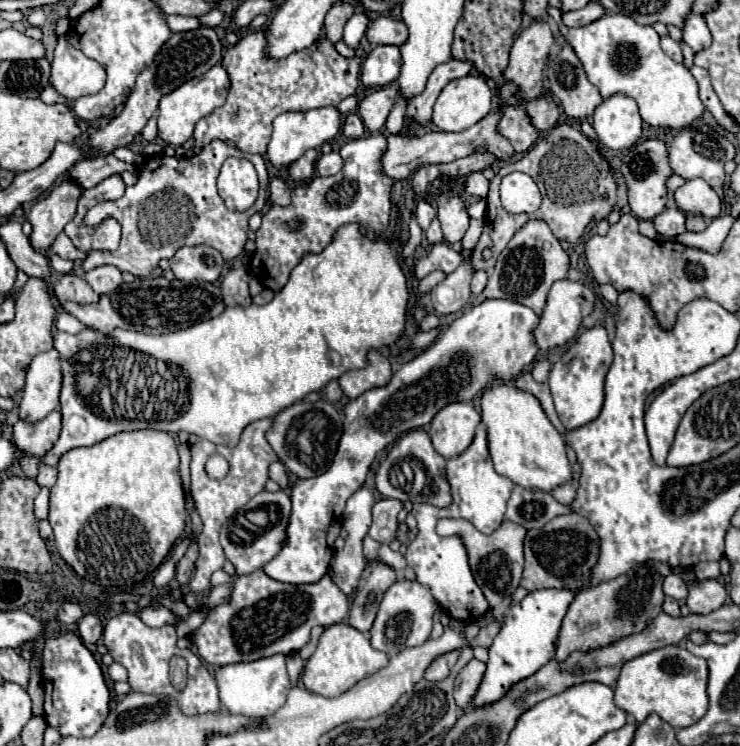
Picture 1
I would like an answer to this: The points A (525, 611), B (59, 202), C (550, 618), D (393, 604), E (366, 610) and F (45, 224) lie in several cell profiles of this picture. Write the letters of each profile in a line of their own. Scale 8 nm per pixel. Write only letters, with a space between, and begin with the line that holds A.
A C
B F
D
E

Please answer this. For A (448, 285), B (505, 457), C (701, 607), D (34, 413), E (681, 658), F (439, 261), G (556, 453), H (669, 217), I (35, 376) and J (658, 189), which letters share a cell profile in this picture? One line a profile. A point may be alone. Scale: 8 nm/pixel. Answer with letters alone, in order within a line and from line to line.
A
B G
C
D I
E
F
H
J

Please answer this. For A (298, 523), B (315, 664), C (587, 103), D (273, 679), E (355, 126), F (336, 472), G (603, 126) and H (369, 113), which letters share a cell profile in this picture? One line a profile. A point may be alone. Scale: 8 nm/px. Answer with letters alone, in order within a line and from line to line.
A F
B
C
D
E
G
H

